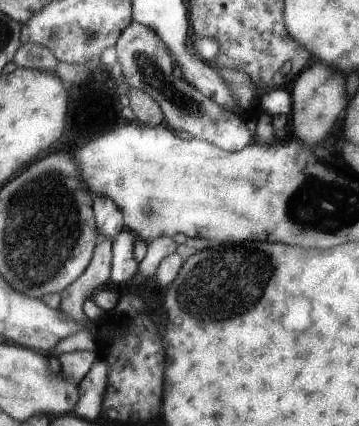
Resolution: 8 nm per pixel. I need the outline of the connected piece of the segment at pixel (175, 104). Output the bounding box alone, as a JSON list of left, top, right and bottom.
[116,21,255,153]

